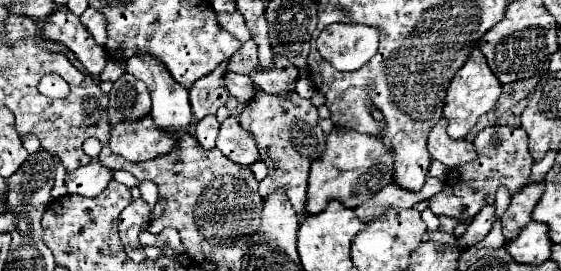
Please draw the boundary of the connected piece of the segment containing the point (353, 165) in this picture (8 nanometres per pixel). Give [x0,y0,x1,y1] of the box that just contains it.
[305,127,395,213]

